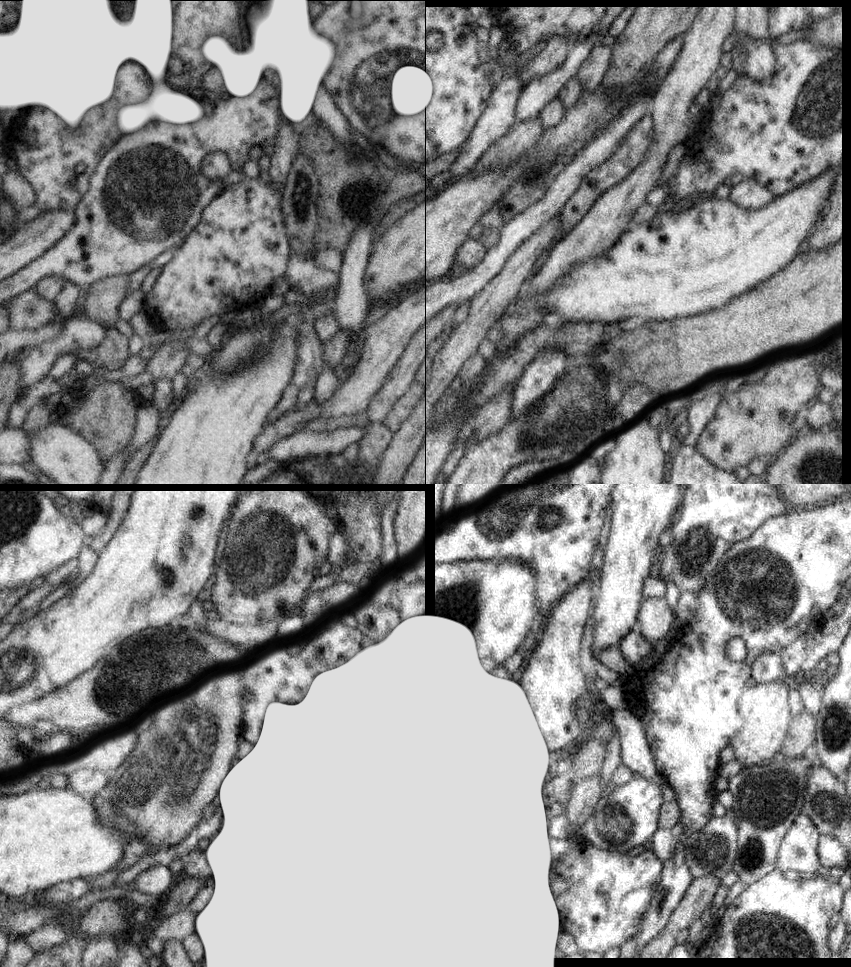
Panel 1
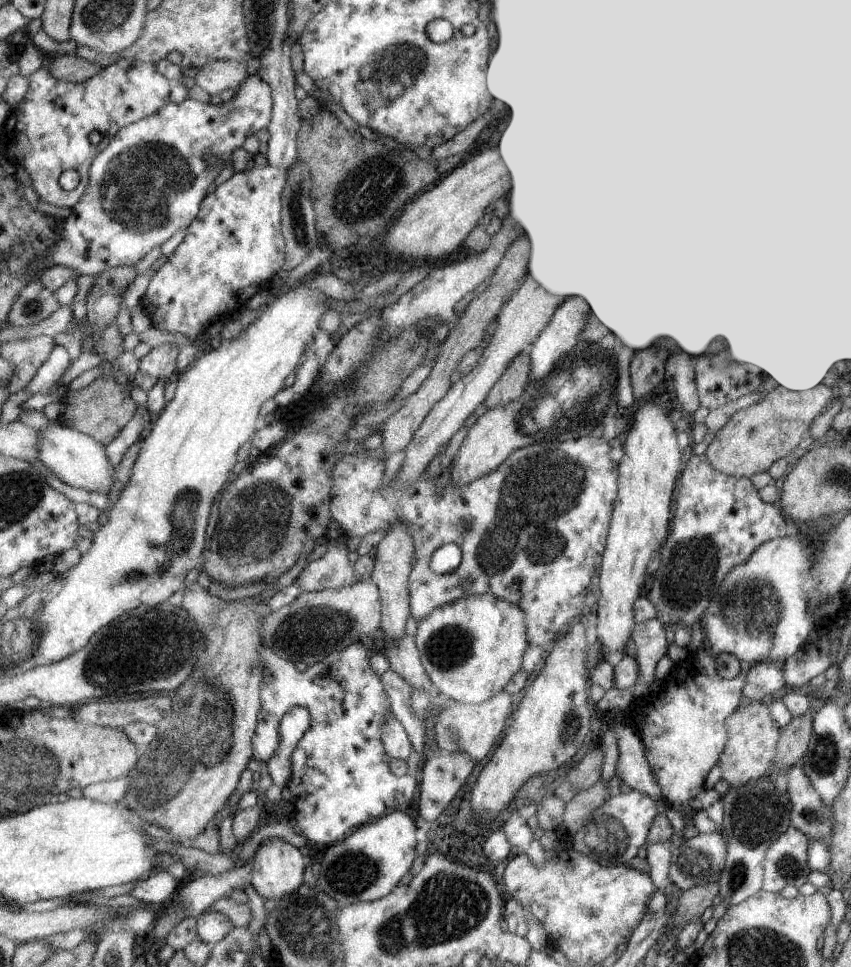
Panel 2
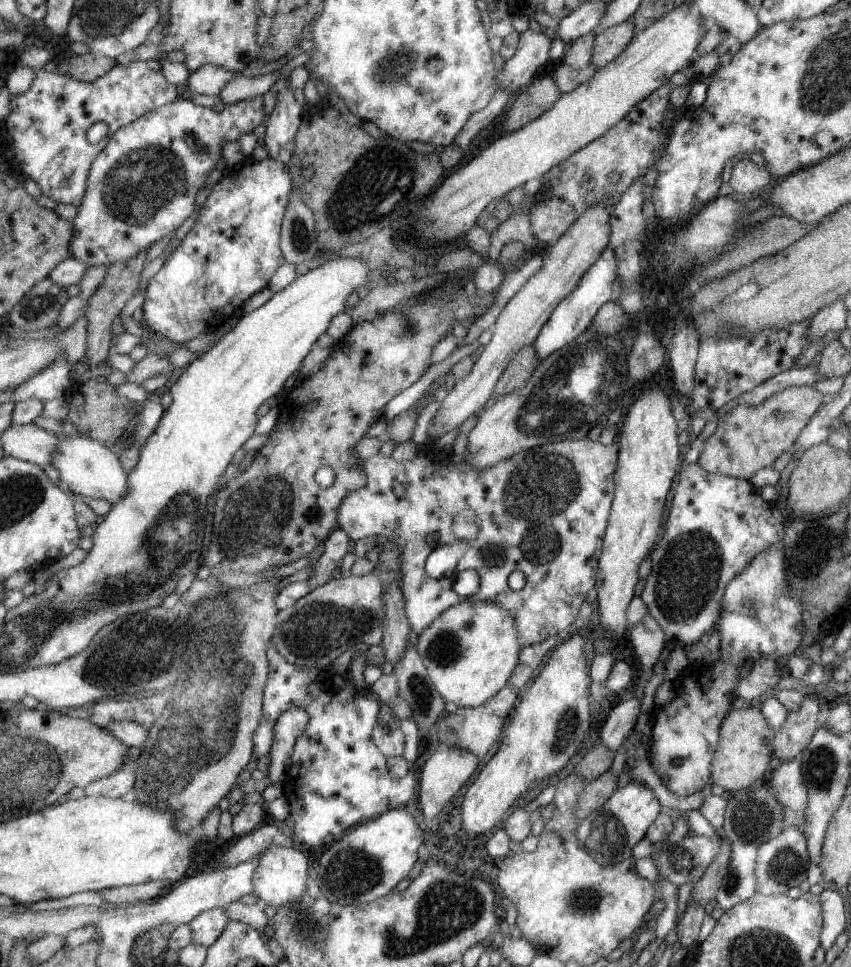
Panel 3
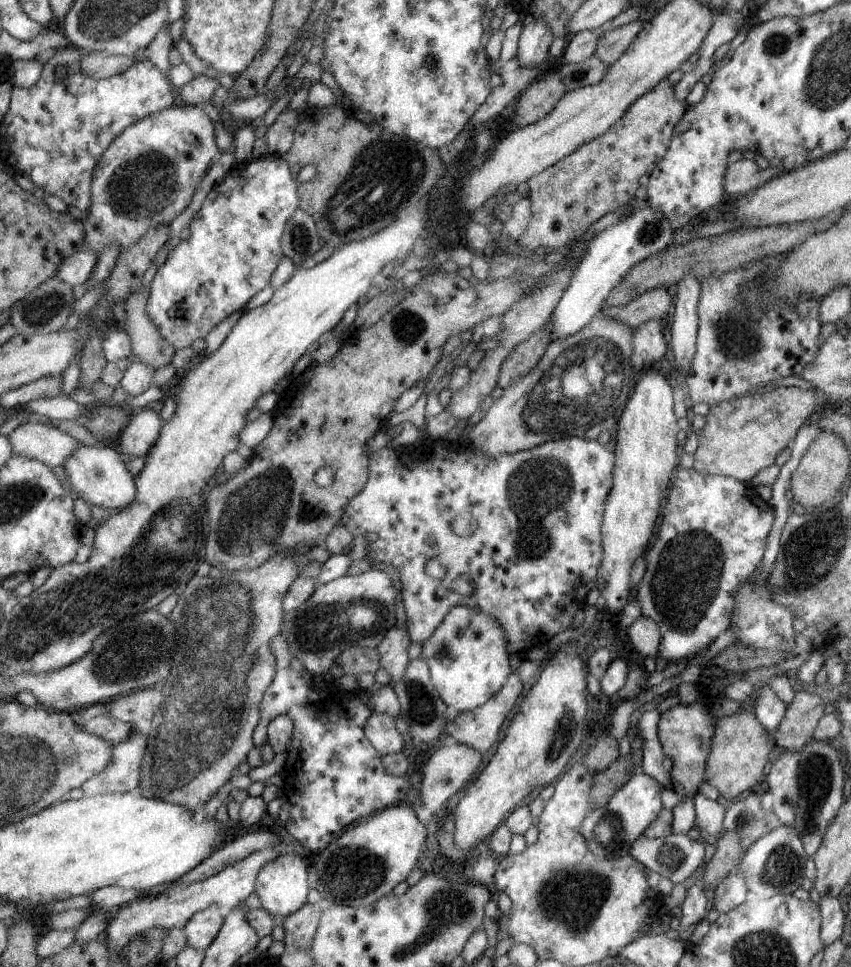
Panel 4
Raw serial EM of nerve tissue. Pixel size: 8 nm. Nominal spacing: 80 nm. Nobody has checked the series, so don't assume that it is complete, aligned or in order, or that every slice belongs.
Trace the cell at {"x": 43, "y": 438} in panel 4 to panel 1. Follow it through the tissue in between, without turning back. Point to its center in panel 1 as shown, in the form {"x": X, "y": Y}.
{"x": 12, "y": 445}

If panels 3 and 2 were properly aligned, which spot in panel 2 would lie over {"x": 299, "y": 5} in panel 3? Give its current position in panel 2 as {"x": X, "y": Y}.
{"x": 299, "y": 5}

